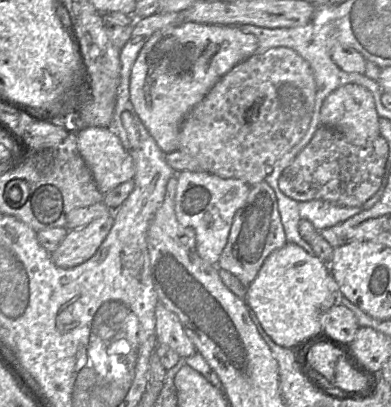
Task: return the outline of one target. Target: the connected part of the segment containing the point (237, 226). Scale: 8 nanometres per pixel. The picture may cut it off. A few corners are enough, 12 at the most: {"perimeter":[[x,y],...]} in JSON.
{"perimeter":[[251,185],[218,267],[248,287],[286,243],[275,192]]}

